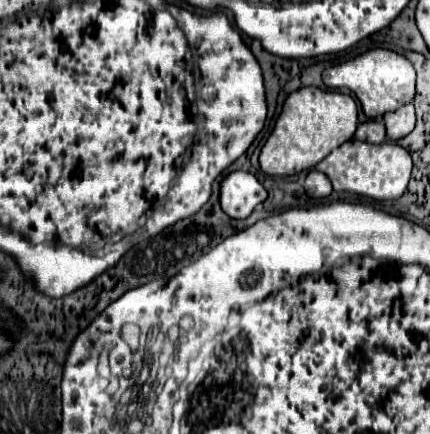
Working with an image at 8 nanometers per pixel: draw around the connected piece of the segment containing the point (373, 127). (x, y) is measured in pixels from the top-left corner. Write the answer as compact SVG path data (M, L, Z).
M368 120L358 126L356 138L372 144L382 144L386 140L386 126L382 120Z

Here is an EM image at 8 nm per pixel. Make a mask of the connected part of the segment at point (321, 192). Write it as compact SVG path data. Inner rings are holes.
M310 170L304 182L304 188L308 192L308 196L316 196L316 198L324 198L330 196L332 192L332 184L328 182L328 176L318 172L318 170Z

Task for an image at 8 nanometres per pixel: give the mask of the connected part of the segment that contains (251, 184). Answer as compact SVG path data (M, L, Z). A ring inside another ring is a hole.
M234 170L220 182L220 206L234 220L248 218L264 200L266 190L250 172Z

